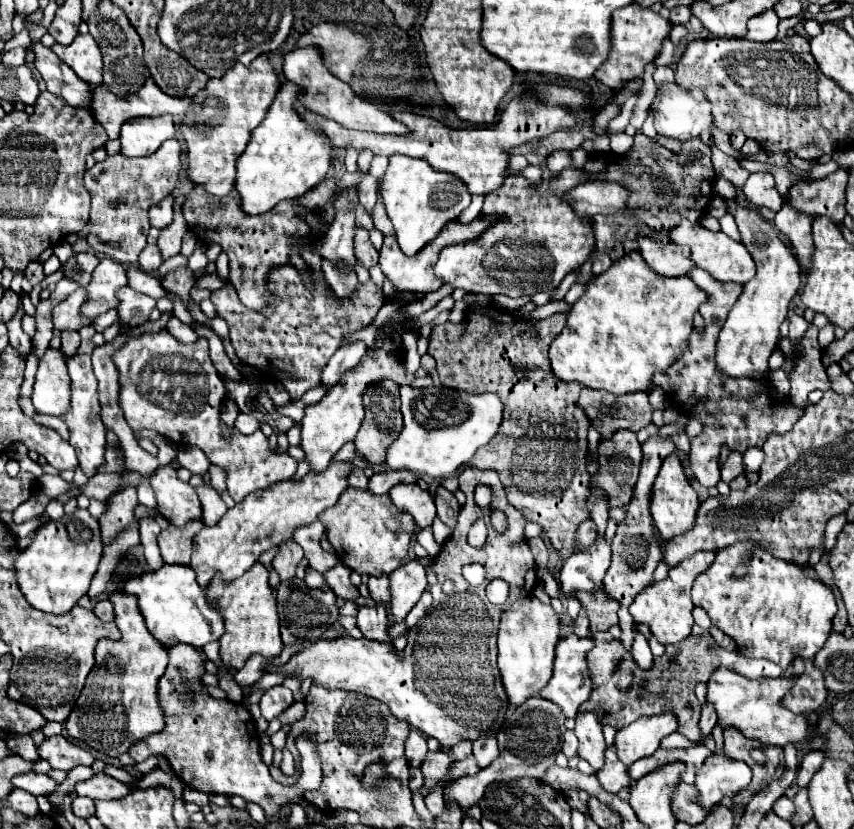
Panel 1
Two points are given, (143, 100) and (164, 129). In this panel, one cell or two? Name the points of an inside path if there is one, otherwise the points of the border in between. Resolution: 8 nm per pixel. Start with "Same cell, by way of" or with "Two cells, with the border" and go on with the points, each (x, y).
Two cells, with the border (119, 140), (123, 124), (125, 122), (128, 122), (130, 119), (140, 118), (143, 116), (155, 117), (165, 115), (169, 115), (170, 117), (174, 118)

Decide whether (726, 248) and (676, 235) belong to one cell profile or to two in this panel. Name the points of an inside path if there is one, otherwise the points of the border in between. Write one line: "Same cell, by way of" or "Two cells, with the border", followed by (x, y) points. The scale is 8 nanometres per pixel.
Same cell, by way of (701, 240)

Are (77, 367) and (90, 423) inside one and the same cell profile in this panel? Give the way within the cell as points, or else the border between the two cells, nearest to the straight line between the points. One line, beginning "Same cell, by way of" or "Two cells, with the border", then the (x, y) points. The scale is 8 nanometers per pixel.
Same cell, by way of (91, 393)

